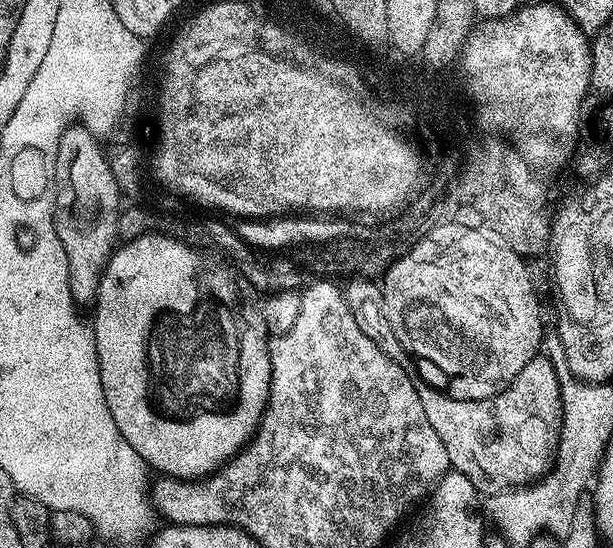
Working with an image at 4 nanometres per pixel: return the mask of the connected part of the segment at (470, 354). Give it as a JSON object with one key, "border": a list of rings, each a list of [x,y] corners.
{"border":[[[456,227],[455,234],[457,238],[453,239],[447,246],[435,240],[436,237],[424,237],[420,241],[414,243],[412,247],[399,260],[395,260],[395,264],[391,264],[391,268],[380,279],[379,289],[381,291],[380,311],[384,325],[389,325],[389,330],[393,333],[393,338],[406,350],[409,354],[414,354],[417,358],[422,358],[425,362],[430,362],[433,366],[438,366],[447,377],[453,378],[447,385],[447,393],[455,400],[483,400],[484,398],[493,398],[499,392],[503,392],[511,384],[511,380],[515,380],[515,376],[519,376],[519,372],[523,372],[523,368],[527,368],[527,364],[532,358],[538,357],[540,348],[540,324],[539,310],[542,303],[537,300],[537,294],[533,291],[533,278],[529,275],[526,259],[509,250],[497,241],[496,238],[485,233],[484,230],[476,230],[475,228]]]}

